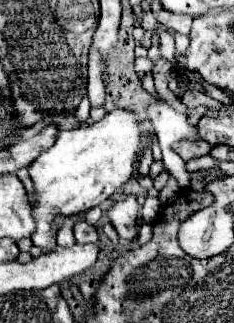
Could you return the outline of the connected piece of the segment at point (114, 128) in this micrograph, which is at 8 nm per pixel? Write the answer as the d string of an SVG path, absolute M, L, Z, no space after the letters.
M119 108L91 126L63 130L53 148L45 150L29 166L29 176L33 180L33 198L29 198L29 204L37 224L35 232L31 234L33 244L51 250L57 234L57 224L53 222L55 216L87 212L99 206L103 200L115 196L133 174L135 160L149 144L151 140L141 138L139 134L135 112Z

